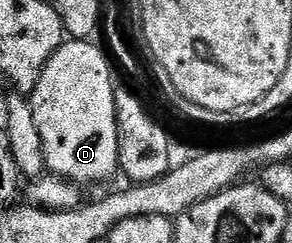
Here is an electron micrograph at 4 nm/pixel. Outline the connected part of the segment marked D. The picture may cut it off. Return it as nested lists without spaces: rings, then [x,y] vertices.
[[[68,40],[50,56],[42,78],[30,96],[34,123],[42,138],[45,167],[53,175],[68,179],[77,184],[84,182],[100,182],[119,167],[118,132],[116,131],[116,91],[112,86],[112,70],[110,58],[103,49],[99,50],[92,40]]]

